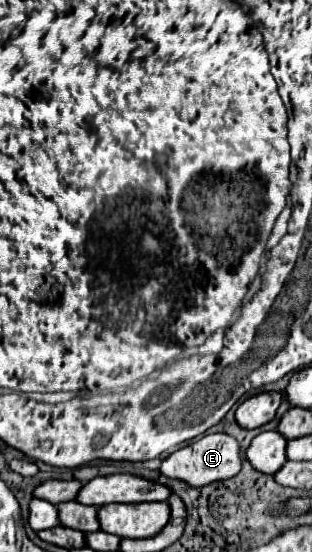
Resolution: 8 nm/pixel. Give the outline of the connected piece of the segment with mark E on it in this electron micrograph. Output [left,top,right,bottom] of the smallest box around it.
[161,434,241,486]

